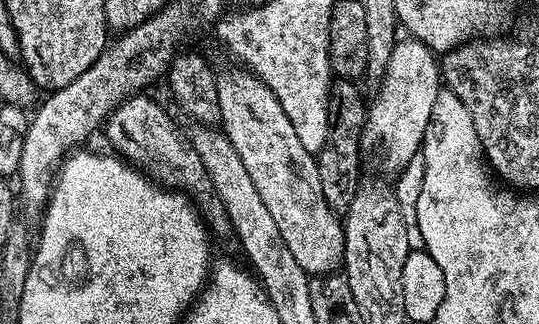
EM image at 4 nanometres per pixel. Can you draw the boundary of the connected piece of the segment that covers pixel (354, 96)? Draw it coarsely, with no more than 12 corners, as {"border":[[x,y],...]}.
{"border":[[332,83],[327,144],[316,155],[329,207],[345,212],[363,175],[367,102]]}

